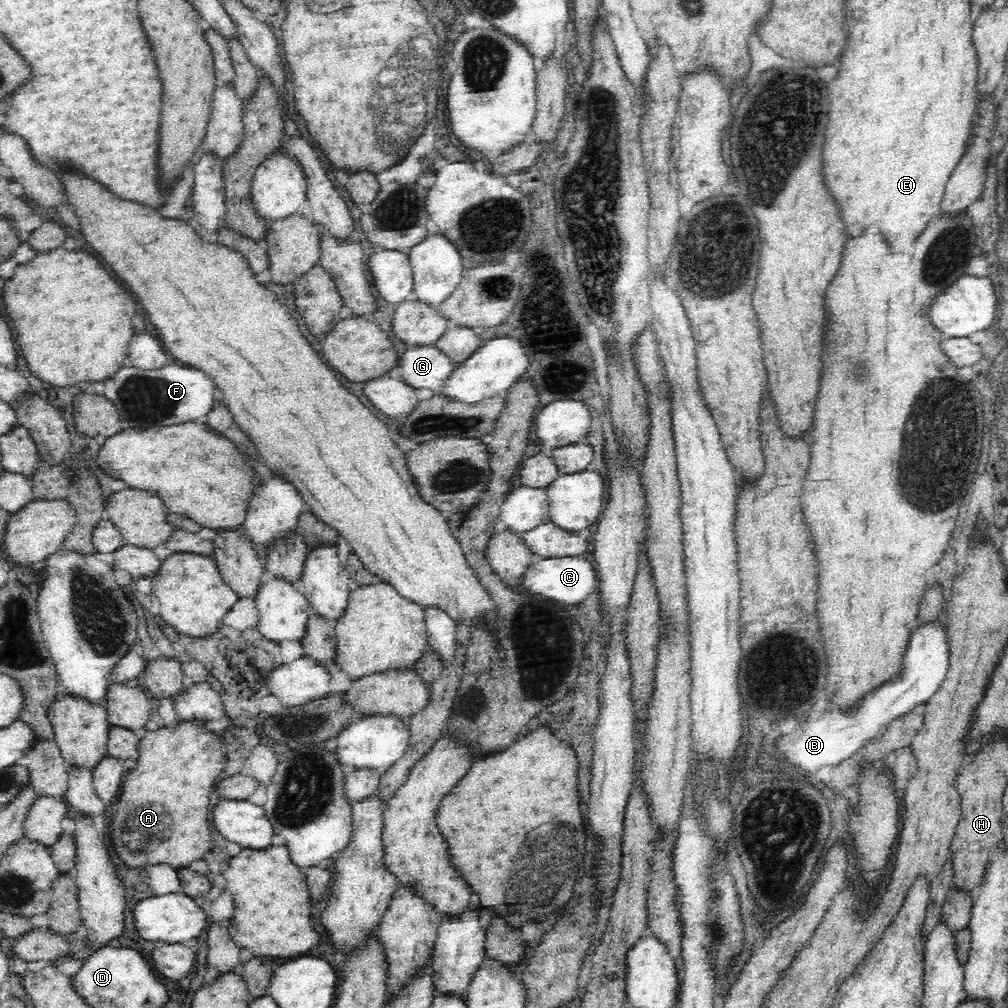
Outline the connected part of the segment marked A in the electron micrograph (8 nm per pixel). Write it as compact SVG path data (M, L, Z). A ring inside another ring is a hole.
M181 719L173 726L148 730L139 742L139 757L121 786L110 824L110 839L118 856L130 866L170 864L177 870L181 890L192 898L204 896L213 880L190 869L191 862L215 847L210 836L210 791L227 765L221 732L209 730L203 719Z

